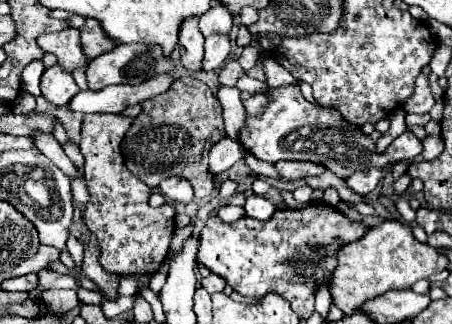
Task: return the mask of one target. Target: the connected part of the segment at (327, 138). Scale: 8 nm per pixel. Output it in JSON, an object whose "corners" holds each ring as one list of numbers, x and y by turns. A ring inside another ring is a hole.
{"corners":[[287,85,279,89,267,89,269,101,263,105,263,111,259,115,247,115,245,127,241,129,237,141,243,145,243,149,251,155,255,155,261,161,277,163,283,159,289,161,313,161,325,165,329,171,333,171,337,177,345,179,361,169,369,167,385,167,387,163,399,163,403,159,415,159,423,145,421,141,405,131,399,135,385,153,375,153,375,141,371,135,365,135,359,129,353,129,351,123,347,123,337,109,329,107,315,107,301,95,299,87]]}

